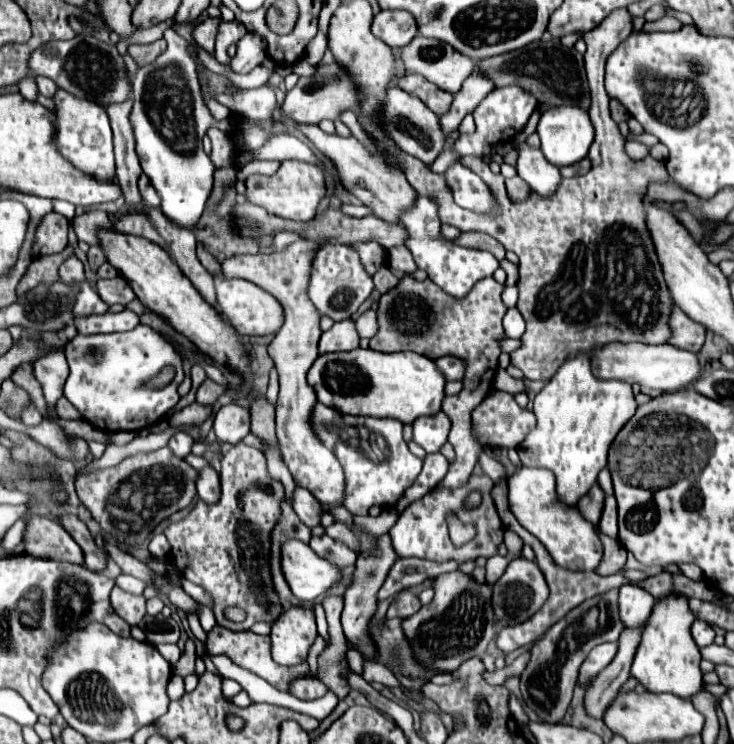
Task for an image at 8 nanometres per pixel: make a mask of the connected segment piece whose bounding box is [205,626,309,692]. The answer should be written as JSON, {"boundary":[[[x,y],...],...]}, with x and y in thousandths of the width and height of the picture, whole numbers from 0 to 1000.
{"boundary":[[[293,841],[285,852],[282,852],[282,876],[290,882],[290,879],[307,879],[312,882],[320,892],[326,892],[328,898],[356,909],[358,914],[364,914],[369,922],[375,922],[377,927],[386,927],[386,930],[394,930],[394,922],[399,914],[405,911],[418,911],[421,909],[421,892],[413,890],[407,895],[383,895],[377,890],[372,890],[369,884],[369,858],[366,855],[353,855],[347,849],[315,849],[309,844],[301,844],[301,841]]]}

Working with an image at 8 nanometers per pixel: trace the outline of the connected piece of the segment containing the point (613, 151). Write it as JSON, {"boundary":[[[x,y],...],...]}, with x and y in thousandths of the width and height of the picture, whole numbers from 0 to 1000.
{"boundary":[[[854,11],[835,13],[811,40],[802,40],[794,46],[794,54],[800,59],[797,70],[797,97],[802,108],[805,121],[805,145],[802,156],[811,169],[811,188],[802,199],[802,215],[805,228],[800,234],[770,239],[759,258],[748,266],[734,263],[723,255],[718,269],[699,272],[691,263],[688,255],[688,239],[683,234],[672,234],[663,223],[663,218],[653,210],[634,210],[628,218],[631,223],[642,226],[647,234],[653,234],[661,247],[672,255],[677,263],[677,272],[683,277],[683,288],[674,293],[655,290],[639,282],[625,280],[617,272],[614,255],[606,247],[604,234],[593,234],[584,228],[579,218],[571,218],[568,212],[557,212],[557,207],[544,207],[544,215],[552,226],[554,242],[560,250],[574,261],[582,263],[587,272],[595,274],[598,296],[604,301],[614,301],[625,306],[628,312],[661,312],[680,323],[688,336],[696,336],[707,344],[707,406],[704,414],[710,417],[718,444],[713,449],[713,465],[702,473],[696,473],[696,489],[710,495],[715,500],[715,508],[721,511],[751,511],[753,503],[762,497],[762,492],[778,481],[781,476],[789,476],[794,470],[808,470],[816,465],[824,465],[830,460],[876,460],[876,462],[906,462],[911,454],[911,417],[917,411],[914,395],[909,390],[901,358],[895,352],[895,341],[887,325],[887,317],[879,304],[879,282],[876,282],[876,263],[881,261],[884,245],[917,245],[917,239],[909,234],[903,218],[895,218],[892,212],[881,210],[873,218],[860,215],[851,207],[851,185],[843,177],[843,169],[830,156],[830,136],[824,116],[822,116],[822,99],[824,99],[824,81],[827,73],[832,73],[857,46],[862,43],[862,22]]]}

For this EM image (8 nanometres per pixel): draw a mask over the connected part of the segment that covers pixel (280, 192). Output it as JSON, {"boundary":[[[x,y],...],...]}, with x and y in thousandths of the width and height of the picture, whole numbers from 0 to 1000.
{"boundary":[[[386,215],[380,228],[372,237],[345,234],[334,242],[334,250],[337,250],[334,263],[342,274],[356,277],[375,290],[394,293],[394,296],[410,296],[410,298],[418,298],[429,290],[432,277],[437,266],[443,263],[443,239],[437,228],[429,226],[429,220],[410,218],[410,215]]]}

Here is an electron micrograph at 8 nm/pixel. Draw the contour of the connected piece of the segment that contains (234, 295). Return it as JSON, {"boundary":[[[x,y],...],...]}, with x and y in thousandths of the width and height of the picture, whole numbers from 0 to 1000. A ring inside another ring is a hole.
{"boundary":[[[293,376],[296,390],[296,409],[309,425],[312,435],[323,444],[323,449],[331,452],[364,452],[375,449],[380,438],[386,438],[386,411],[377,401],[372,401],[366,392],[356,390],[353,384],[337,379],[337,376]]]}

